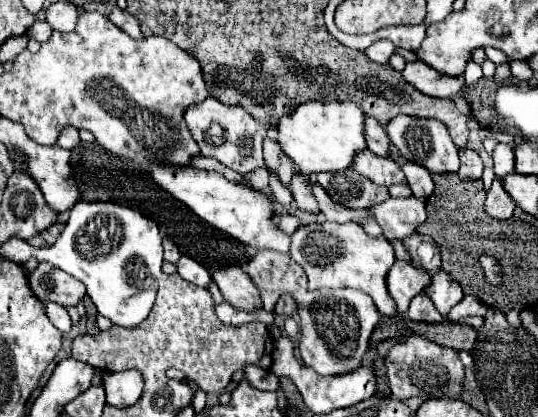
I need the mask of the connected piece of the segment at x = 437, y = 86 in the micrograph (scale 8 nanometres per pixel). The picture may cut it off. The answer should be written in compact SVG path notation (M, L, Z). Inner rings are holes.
M423 61L407 63L407 67L403 69L403 77L421 93L433 95L433 97L445 97L445 99L457 95L465 87L463 77L449 77L449 75L437 73L433 67L425 65Z

